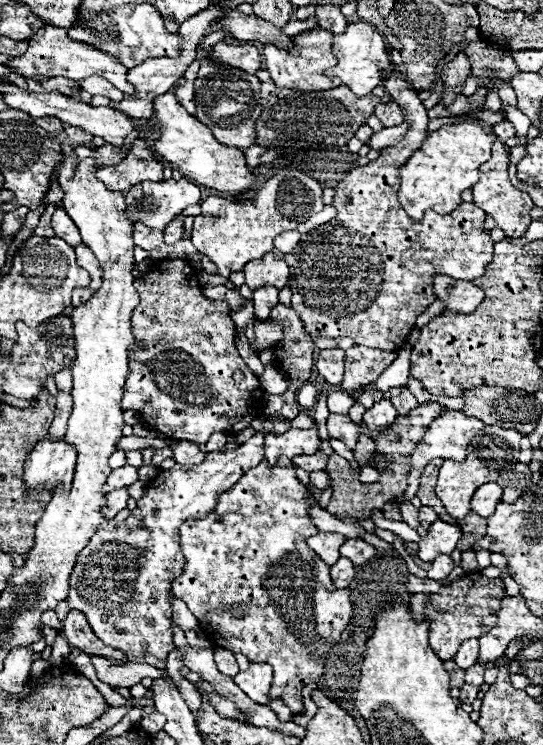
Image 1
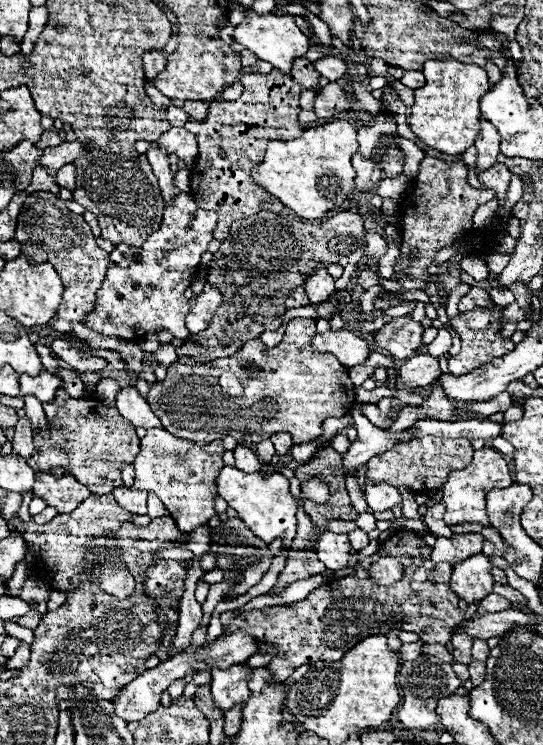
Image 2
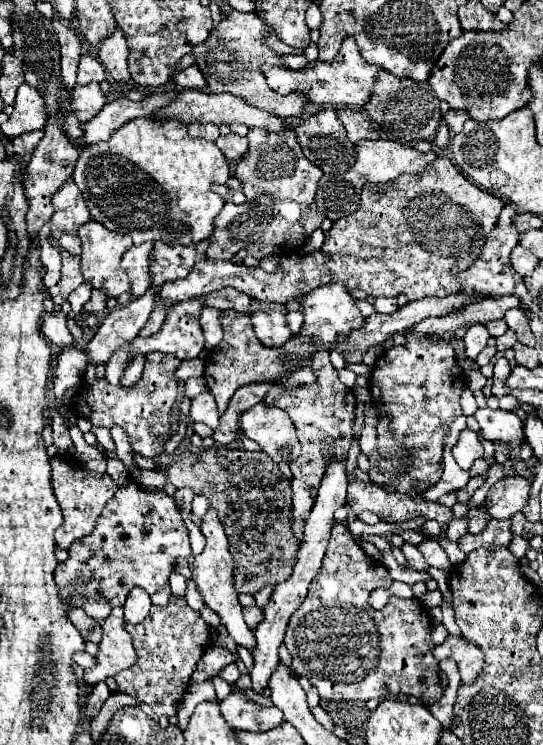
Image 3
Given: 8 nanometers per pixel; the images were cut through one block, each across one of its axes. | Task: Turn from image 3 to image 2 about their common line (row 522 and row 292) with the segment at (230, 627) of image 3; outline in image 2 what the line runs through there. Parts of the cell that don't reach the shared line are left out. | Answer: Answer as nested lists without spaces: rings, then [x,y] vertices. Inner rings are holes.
[[[206,284],[204,290],[198,294],[196,304],[192,306],[190,314],[186,316],[186,328],[190,330],[190,334],[196,334],[196,332],[208,328],[208,324],[216,312],[216,308],[220,306],[220,302],[222,302],[220,290],[212,284]]]

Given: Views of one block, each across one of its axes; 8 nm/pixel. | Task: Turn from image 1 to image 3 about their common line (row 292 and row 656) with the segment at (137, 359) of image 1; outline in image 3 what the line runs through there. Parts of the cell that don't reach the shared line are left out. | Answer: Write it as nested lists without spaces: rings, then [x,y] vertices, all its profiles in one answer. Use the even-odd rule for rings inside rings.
[[[172,596],[168,606],[152,606],[144,622],[126,624],[124,628],[134,640],[138,662],[132,668],[116,674],[116,692],[130,694],[140,702],[150,704],[154,710],[168,714],[182,700],[196,664],[212,644],[210,628],[206,626],[202,616],[192,610],[180,596]]]

